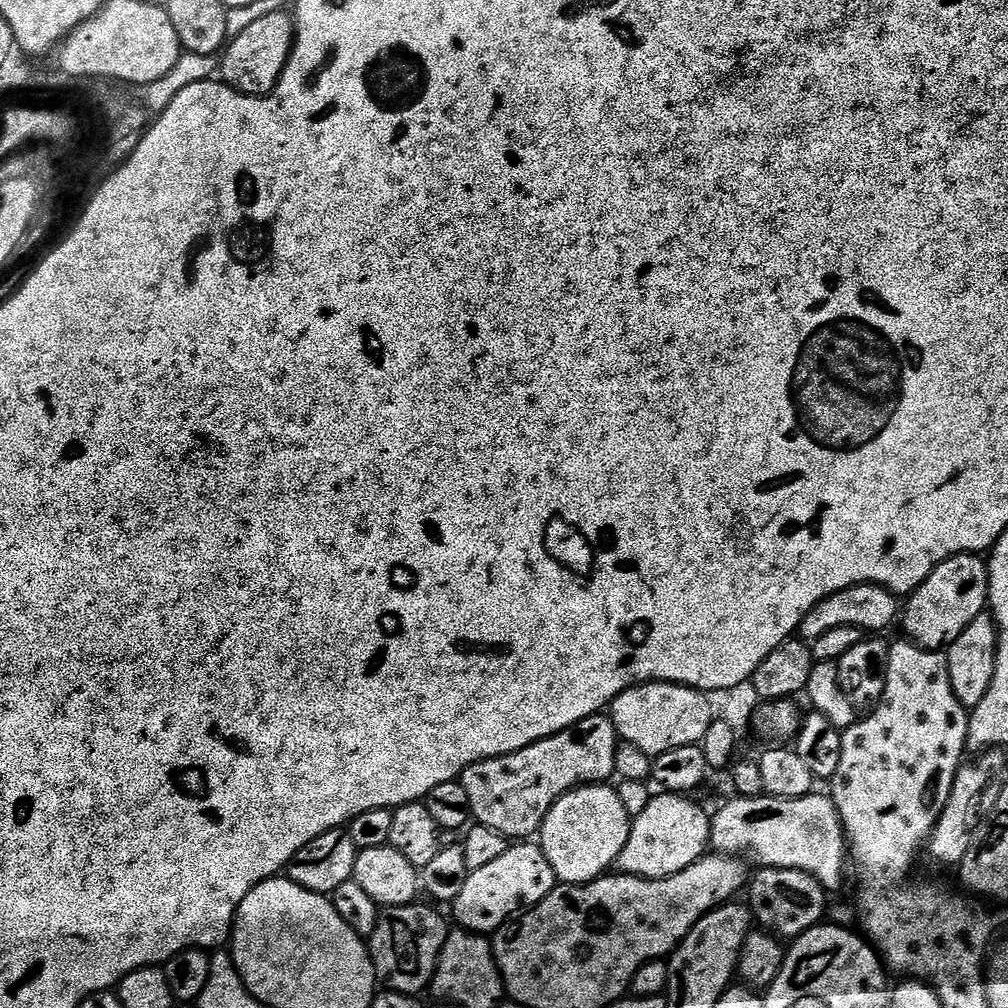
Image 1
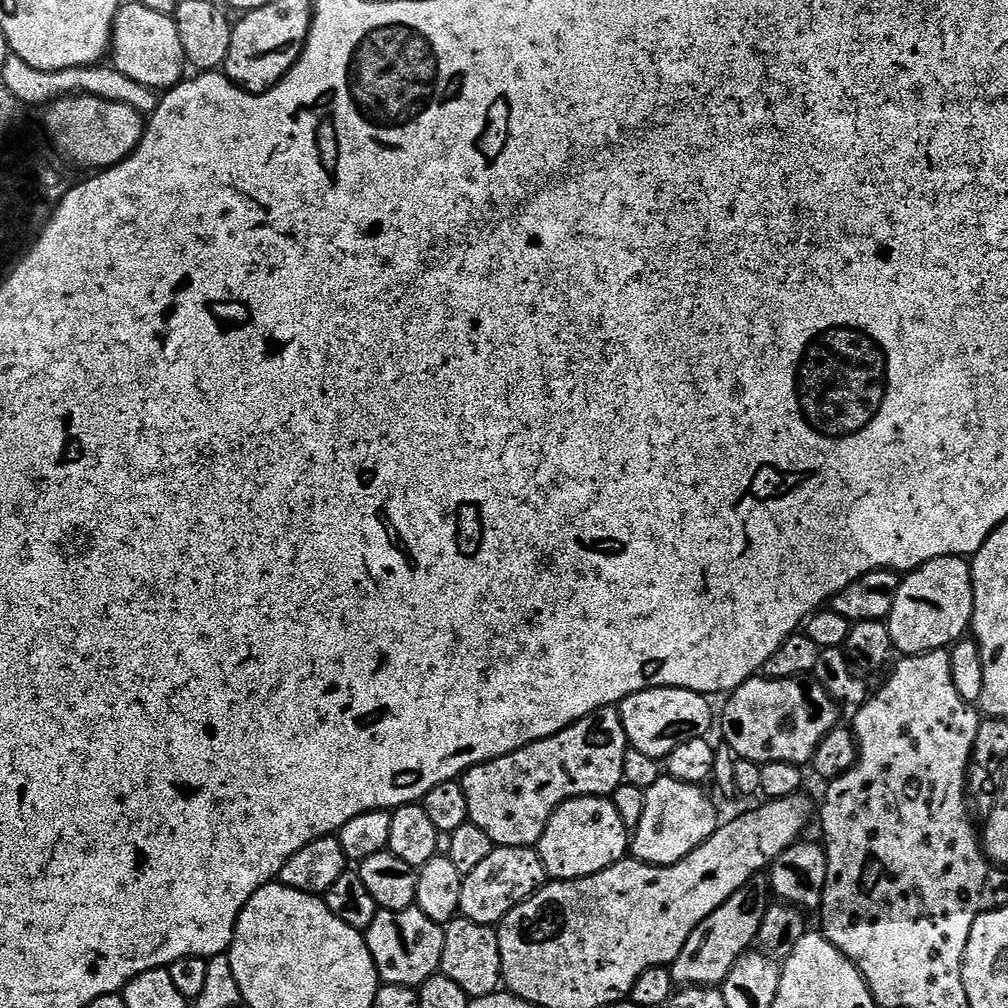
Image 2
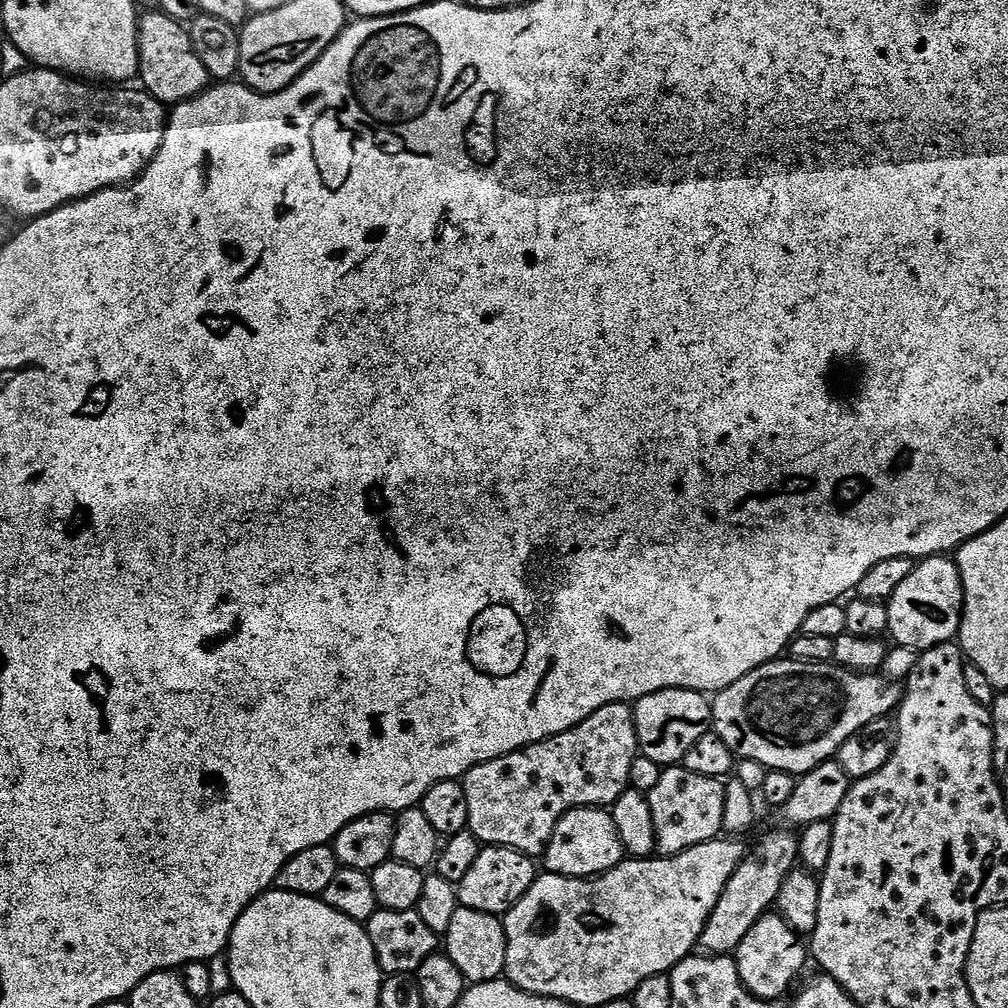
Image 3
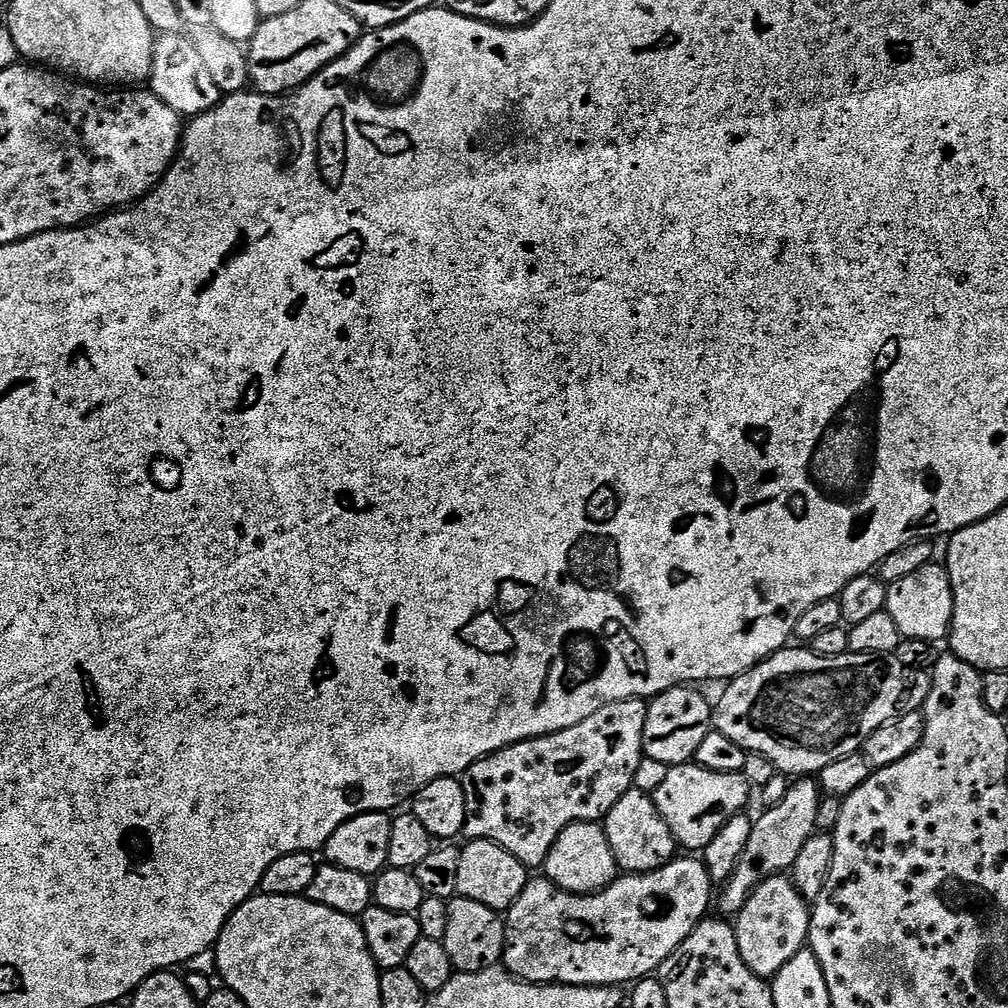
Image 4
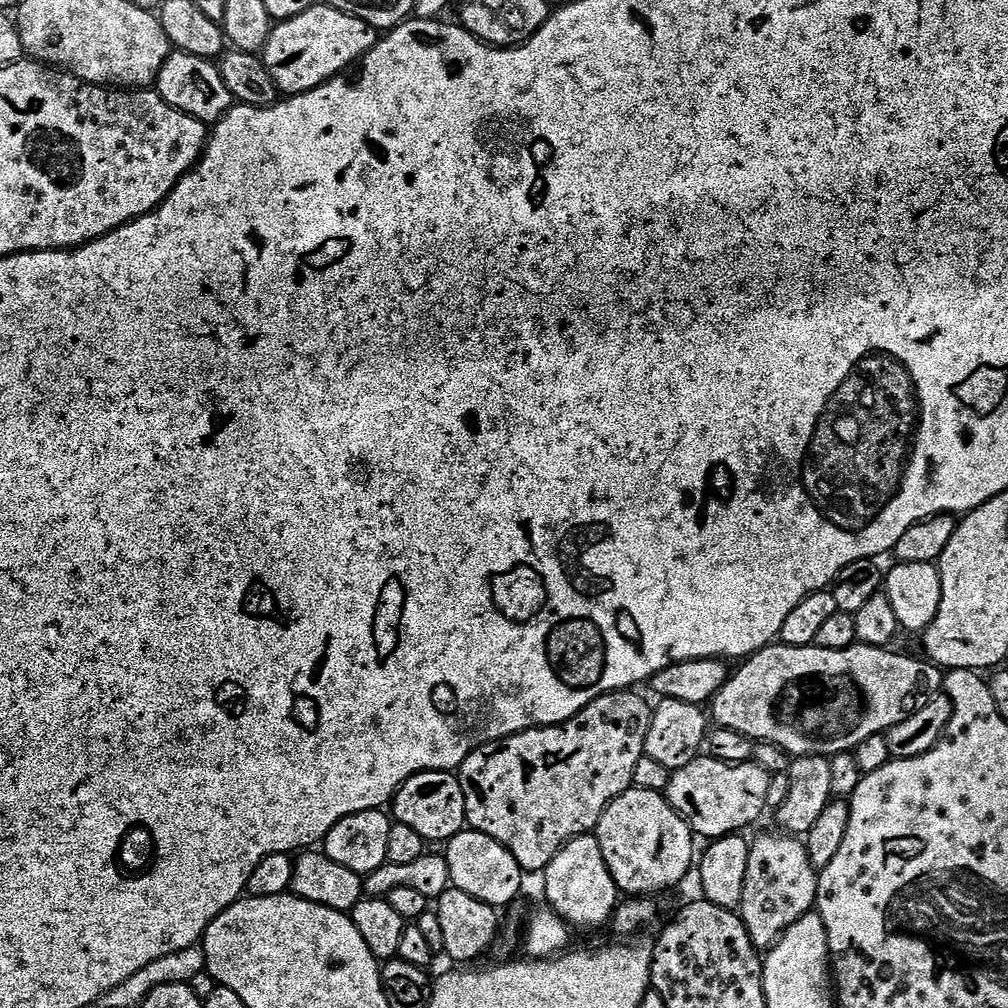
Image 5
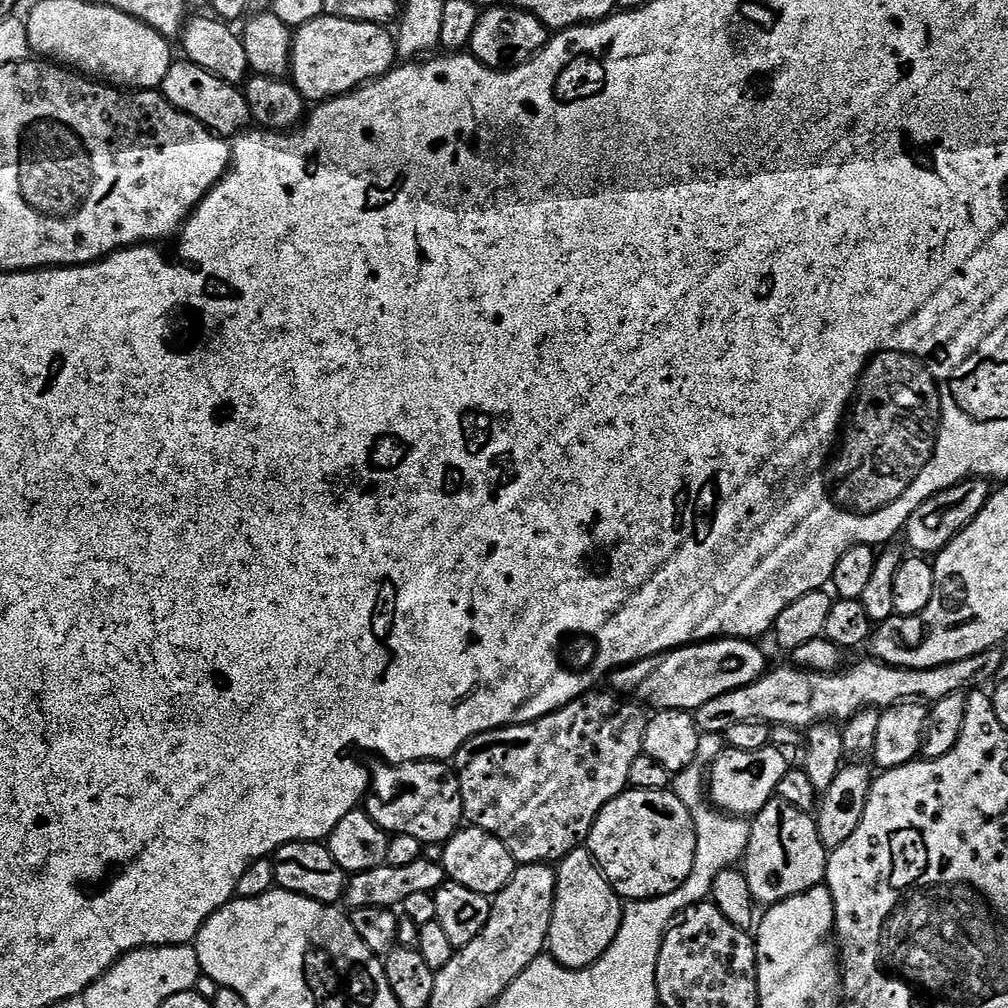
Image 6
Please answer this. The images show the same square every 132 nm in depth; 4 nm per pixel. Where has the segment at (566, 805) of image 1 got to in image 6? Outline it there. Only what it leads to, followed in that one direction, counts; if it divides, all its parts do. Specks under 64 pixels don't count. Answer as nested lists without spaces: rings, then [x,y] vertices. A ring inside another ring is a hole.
[[[587,847],[575,848],[569,856],[559,861],[556,868],[556,901],[550,918],[547,955],[553,956],[563,968],[591,968],[594,962],[598,962],[598,958],[602,958],[602,954],[606,954],[606,950],[614,942],[623,916],[622,899],[611,888],[610,882],[592,859]]]

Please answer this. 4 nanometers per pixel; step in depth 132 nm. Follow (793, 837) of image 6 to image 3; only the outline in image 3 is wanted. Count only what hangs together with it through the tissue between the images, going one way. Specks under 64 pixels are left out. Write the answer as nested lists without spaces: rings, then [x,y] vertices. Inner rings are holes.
[[[769,914],[754,922],[750,934],[746,934],[746,938],[742,938],[742,942],[736,948],[734,959],[744,989],[759,1000],[775,1002],[779,996],[793,991],[792,983],[799,978],[804,963],[809,963],[810,952],[805,941],[779,914]]]

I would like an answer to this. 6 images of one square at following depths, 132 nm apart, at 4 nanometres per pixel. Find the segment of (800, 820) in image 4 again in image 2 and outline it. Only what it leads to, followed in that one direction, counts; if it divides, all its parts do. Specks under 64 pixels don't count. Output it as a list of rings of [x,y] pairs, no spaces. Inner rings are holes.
[[[764,874],[750,878],[746,886],[730,894],[730,898],[726,898],[726,902],[722,902],[722,906],[718,906],[718,910],[714,910],[714,914],[686,938],[686,946],[682,946],[678,958],[670,966],[677,985],[697,988],[723,985],[734,962],[757,943],[756,935],[762,926],[762,918],[766,918],[769,903],[769,877]]]

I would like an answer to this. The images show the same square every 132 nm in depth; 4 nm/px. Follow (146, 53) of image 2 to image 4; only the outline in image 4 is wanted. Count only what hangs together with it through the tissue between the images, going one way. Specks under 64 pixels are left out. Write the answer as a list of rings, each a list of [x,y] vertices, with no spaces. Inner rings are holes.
[[[177,34],[175,36],[161,35],[154,46],[154,58],[152,59],[152,75],[150,77],[150,90],[166,106],[170,106],[184,118],[195,118],[201,116],[203,112],[211,112],[212,109],[220,105],[222,94],[218,86],[210,79],[210,74],[206,71],[206,66],[202,58],[198,55],[195,43],[191,39],[187,40],[187,35]]]

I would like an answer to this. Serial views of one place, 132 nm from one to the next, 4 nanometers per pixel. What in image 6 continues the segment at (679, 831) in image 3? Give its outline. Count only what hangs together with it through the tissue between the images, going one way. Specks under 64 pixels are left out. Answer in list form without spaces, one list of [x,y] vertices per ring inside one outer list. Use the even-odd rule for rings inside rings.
[[[725,747],[706,776],[706,792],[711,803],[719,811],[741,818],[755,817],[776,796],[778,782],[787,774],[790,767],[789,757],[781,749],[759,748],[758,750],[738,750]]]

